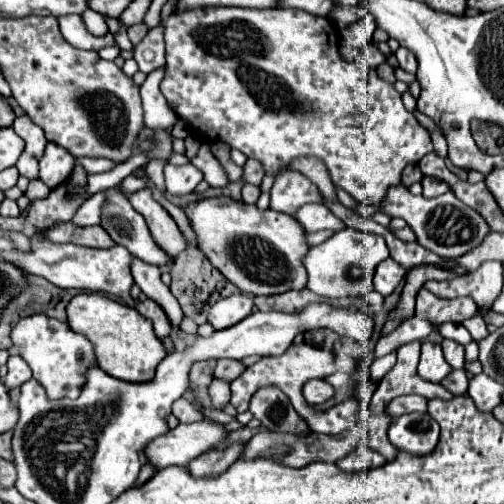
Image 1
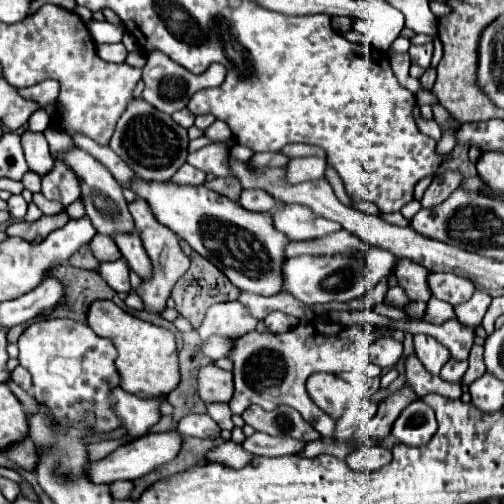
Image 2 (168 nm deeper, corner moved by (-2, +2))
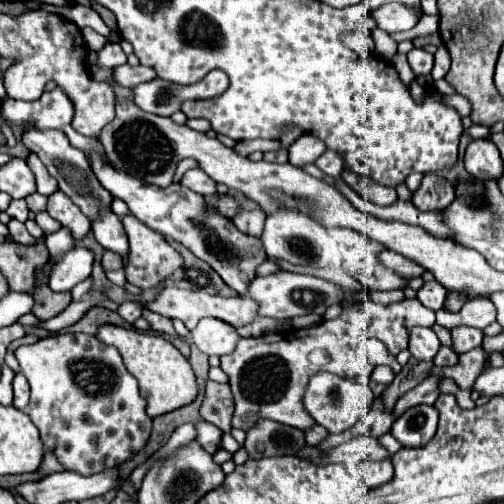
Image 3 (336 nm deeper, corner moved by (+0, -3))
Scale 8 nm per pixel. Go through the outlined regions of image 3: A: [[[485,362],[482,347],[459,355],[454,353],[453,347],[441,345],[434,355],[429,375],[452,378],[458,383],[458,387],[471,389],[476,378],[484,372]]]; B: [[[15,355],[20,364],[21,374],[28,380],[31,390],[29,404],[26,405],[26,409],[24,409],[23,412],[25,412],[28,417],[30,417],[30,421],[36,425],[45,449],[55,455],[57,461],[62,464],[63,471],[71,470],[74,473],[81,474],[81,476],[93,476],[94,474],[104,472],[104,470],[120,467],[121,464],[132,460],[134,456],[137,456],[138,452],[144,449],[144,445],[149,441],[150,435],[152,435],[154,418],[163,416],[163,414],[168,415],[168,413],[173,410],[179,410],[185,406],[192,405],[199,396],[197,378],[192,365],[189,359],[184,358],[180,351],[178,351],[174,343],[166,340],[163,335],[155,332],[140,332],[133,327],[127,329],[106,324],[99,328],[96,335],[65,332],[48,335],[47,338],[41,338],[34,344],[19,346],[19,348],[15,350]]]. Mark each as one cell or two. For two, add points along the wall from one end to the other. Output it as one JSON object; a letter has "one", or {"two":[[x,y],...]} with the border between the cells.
{"A":{"two":[[459,355],[456,363],[453,365],[433,365]]},"B":{"two":[[94,335],[117,350],[123,365],[137,382],[146,403],[145,411],[153,418]]}}

